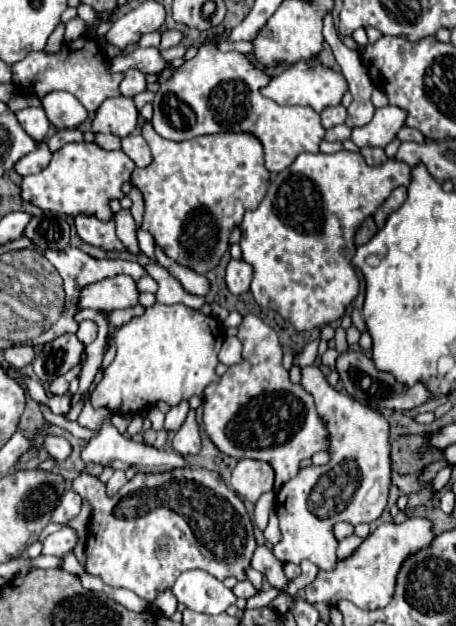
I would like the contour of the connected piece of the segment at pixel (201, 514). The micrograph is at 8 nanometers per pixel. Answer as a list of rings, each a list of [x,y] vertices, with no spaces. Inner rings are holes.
[[[182,467],[164,473],[136,473],[114,497],[106,495],[106,485],[88,473],[74,479],[72,489],[86,497],[92,505],[92,517],[88,525],[88,563],[86,571],[102,577],[104,583],[112,587],[124,587],[134,591],[138,597],[152,603],[158,591],[170,589],[180,573],[188,569],[202,569],[224,581],[226,577],[236,577],[238,581],[248,579],[246,569],[256,549],[256,539],[252,533],[252,523],[242,499],[226,487],[220,473],[202,467]]]

